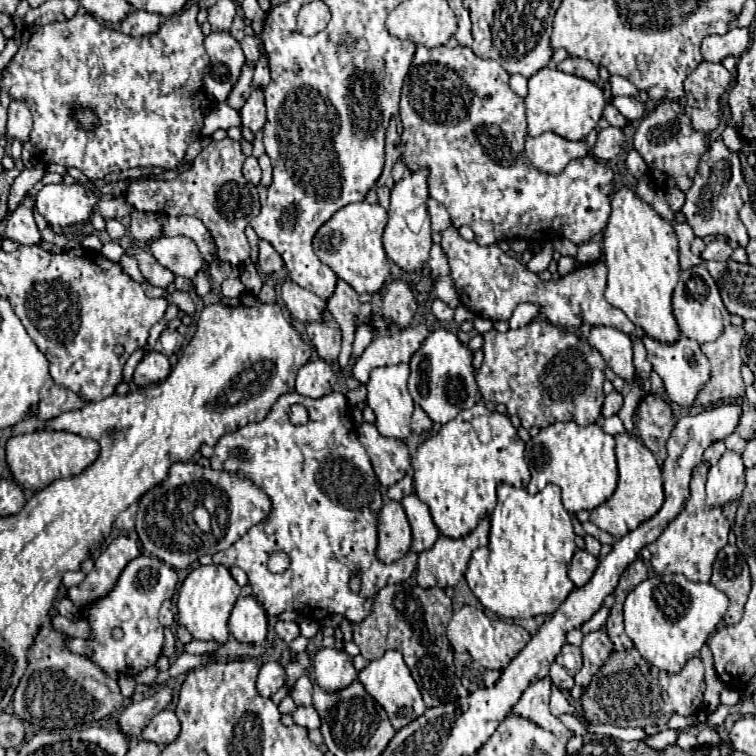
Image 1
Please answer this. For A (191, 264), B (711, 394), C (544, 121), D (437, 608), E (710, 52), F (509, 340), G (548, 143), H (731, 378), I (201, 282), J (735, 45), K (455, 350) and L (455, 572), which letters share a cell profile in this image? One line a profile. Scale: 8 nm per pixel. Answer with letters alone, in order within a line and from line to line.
A
B H
C
D
E J
F
G
I
K
L

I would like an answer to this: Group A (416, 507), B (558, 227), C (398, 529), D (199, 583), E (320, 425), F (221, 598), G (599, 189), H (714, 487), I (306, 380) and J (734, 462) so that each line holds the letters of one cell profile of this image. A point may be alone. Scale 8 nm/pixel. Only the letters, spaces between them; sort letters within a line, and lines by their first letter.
A
B G
C
D F
E
H J
I

